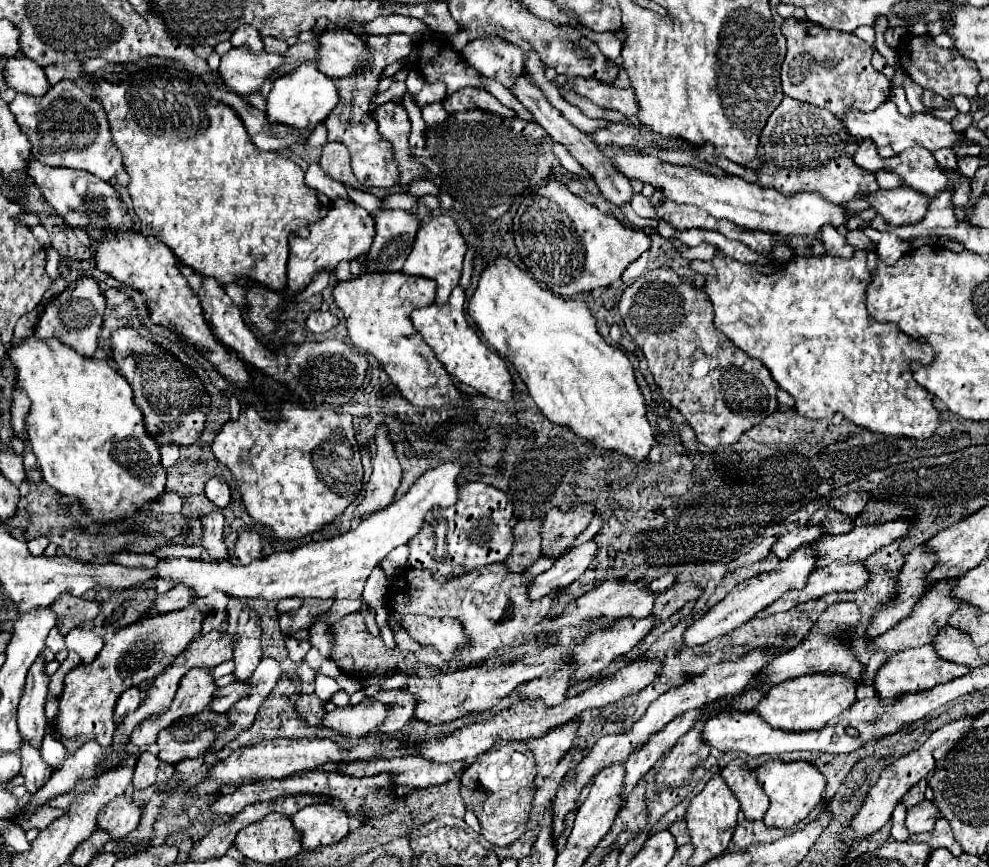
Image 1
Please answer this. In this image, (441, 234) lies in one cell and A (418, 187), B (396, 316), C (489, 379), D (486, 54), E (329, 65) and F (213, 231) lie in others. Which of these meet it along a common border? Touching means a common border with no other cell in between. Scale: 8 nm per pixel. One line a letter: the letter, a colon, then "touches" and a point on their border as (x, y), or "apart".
A: apart
B: touches (427, 279)
C: touches (448, 297)
D: apart
E: apart
F: apart

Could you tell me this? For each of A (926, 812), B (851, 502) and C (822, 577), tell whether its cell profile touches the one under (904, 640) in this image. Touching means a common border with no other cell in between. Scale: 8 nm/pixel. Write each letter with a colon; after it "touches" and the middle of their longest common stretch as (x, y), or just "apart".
A: apart
B: apart
C: apart

